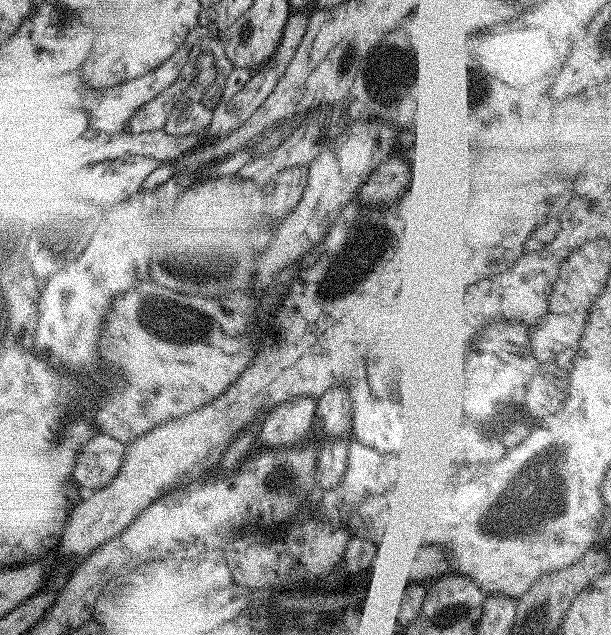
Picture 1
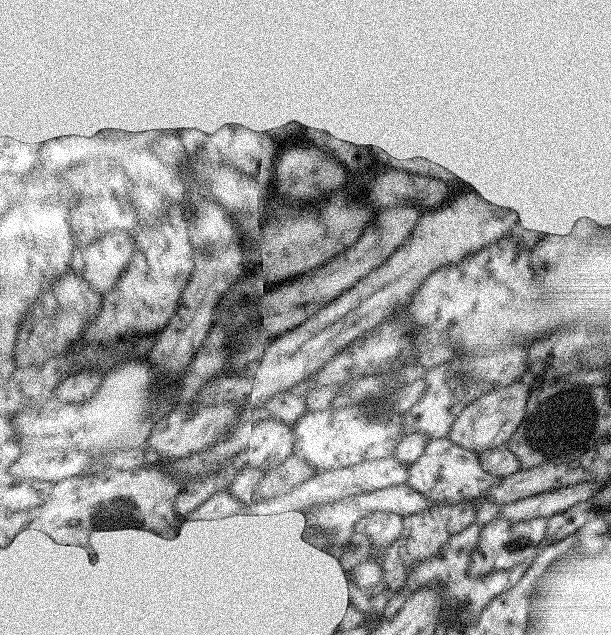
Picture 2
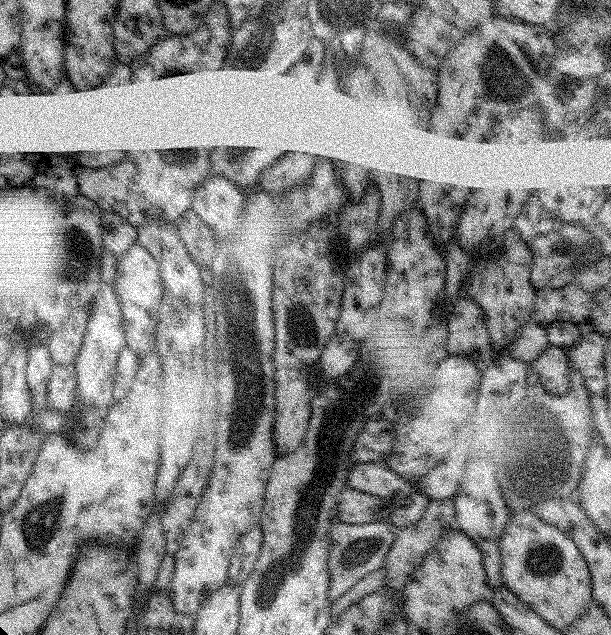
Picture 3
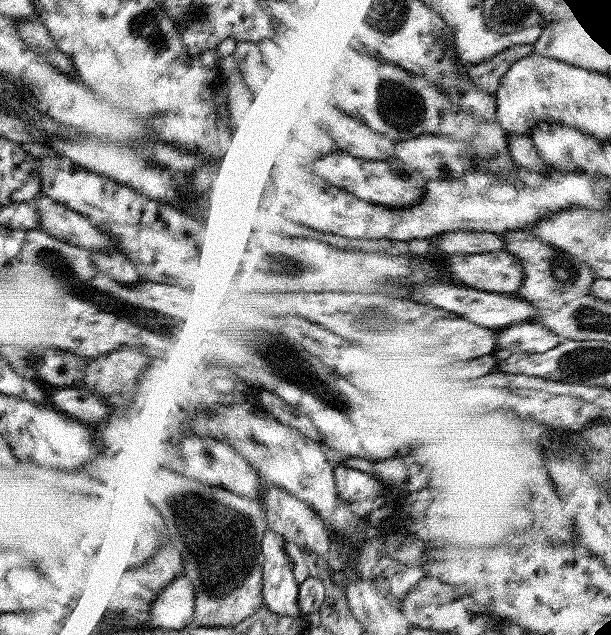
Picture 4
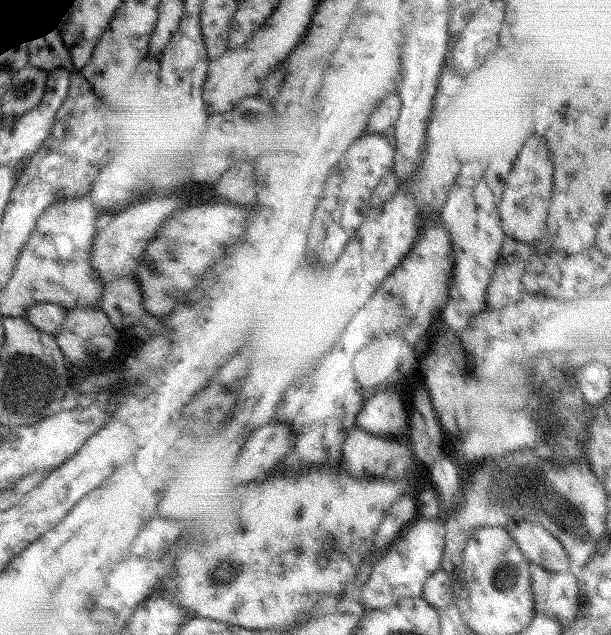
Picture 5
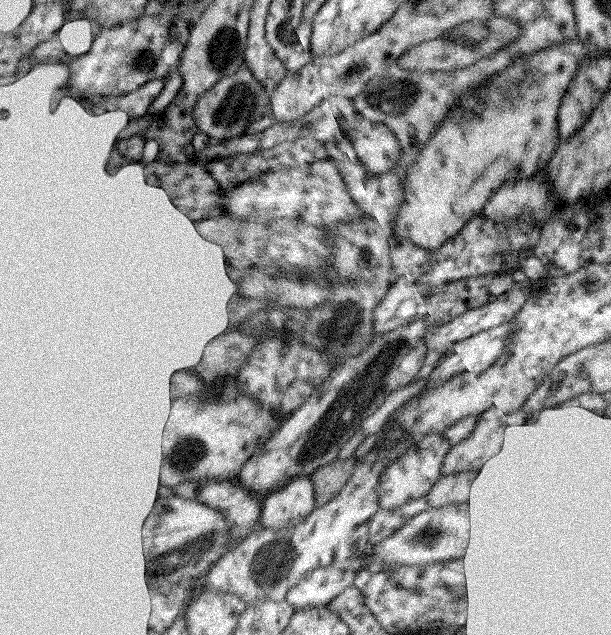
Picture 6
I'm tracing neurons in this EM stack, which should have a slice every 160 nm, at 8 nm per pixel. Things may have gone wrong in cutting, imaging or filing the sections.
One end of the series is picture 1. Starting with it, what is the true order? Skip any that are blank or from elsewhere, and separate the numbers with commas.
1, 2, 5, 4, 3, 6

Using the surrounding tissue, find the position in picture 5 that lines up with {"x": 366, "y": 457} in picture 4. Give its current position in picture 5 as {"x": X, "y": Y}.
{"x": 459, "y": 275}

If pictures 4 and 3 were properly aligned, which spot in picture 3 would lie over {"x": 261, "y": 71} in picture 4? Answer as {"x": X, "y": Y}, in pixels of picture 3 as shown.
{"x": 82, "y": 378}

